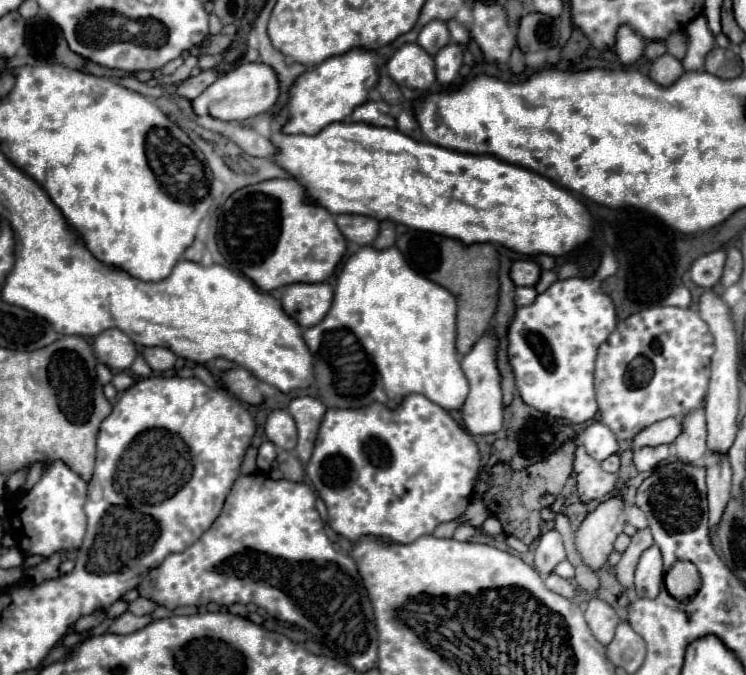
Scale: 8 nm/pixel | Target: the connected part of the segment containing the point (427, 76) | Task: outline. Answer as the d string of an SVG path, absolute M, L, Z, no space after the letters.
M418 44L400 46L388 60L388 72L398 86L410 90L428 90L436 80L434 58Z

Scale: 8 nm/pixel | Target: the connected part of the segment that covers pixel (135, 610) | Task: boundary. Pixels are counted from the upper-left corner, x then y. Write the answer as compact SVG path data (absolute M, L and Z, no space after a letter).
M138 598L138 600L134 600L134 602L128 604L128 610L130 610L132 614L136 614L136 616L150 614L150 612L154 612L156 608L158 608L158 604L156 604L154 600L150 600L150 598Z

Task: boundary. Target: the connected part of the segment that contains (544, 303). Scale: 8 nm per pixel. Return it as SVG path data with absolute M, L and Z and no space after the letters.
M607 248L602 265L592 278L554 282L528 306L516 308L508 326L508 362L520 398L538 412L584 424L598 412L594 394L594 362L598 346L618 324L616 308L600 290L600 282L616 273L617 260Z

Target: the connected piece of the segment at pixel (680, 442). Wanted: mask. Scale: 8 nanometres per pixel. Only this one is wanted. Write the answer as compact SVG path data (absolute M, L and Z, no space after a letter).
M704 404L698 410L682 416L680 424L682 432L674 442L676 458L682 464L698 464L700 458L706 454L706 436L708 436Z

